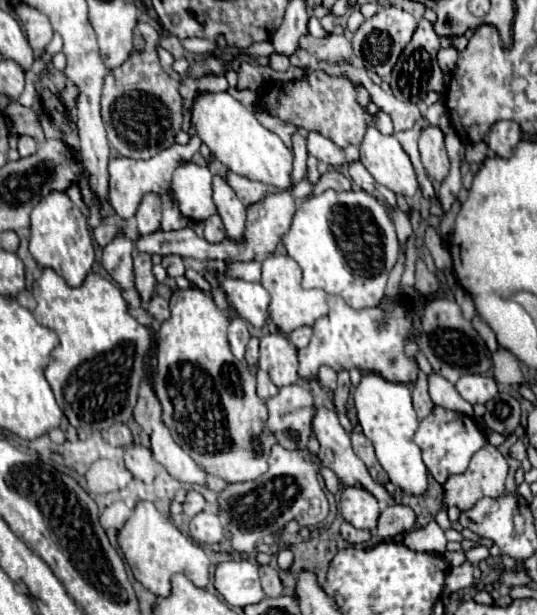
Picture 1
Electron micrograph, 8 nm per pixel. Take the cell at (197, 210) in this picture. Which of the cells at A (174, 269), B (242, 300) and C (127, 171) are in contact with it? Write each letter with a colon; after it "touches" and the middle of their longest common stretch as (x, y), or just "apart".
A: apart
B: apart
C: touches (173, 173)

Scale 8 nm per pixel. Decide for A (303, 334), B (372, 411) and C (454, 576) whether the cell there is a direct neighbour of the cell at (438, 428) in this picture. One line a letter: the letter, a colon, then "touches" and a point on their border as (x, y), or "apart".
A: apart
B: touches (419, 448)
C: apart

